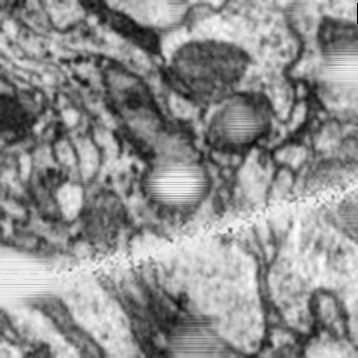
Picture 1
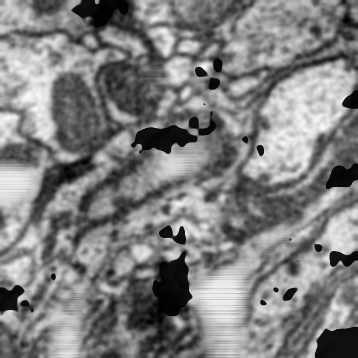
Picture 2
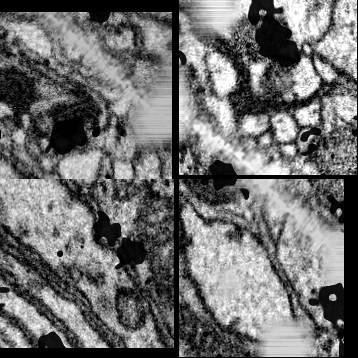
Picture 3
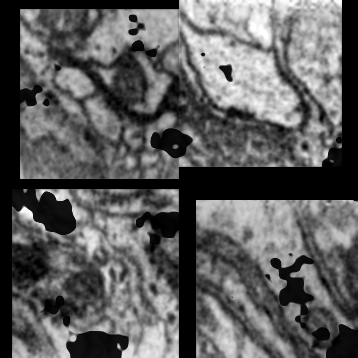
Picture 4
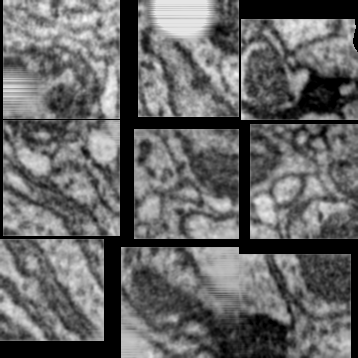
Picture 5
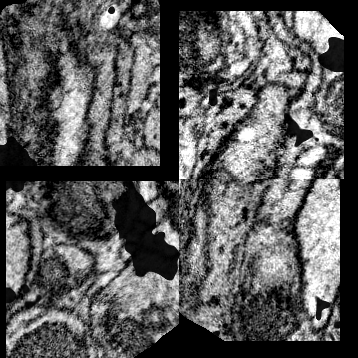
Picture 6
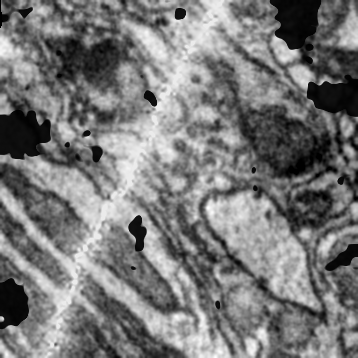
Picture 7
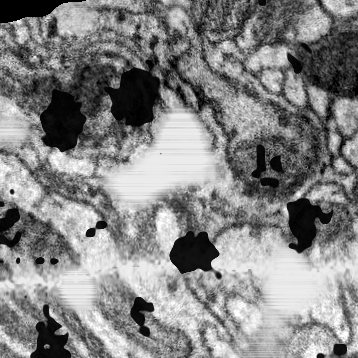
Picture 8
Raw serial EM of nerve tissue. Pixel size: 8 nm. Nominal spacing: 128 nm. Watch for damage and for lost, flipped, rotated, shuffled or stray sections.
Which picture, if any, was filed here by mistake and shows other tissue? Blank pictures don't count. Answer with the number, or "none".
none

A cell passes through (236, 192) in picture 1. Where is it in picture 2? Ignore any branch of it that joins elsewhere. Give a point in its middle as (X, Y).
(174, 73)

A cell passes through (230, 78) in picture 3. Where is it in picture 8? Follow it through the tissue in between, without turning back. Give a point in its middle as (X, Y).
(276, 56)

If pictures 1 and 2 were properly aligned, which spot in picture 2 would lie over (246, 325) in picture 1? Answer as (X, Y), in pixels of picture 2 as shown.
(339, 85)

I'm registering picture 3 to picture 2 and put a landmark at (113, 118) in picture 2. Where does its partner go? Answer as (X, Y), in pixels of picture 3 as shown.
(236, 77)

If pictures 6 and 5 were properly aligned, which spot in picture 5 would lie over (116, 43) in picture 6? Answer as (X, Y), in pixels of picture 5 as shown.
(59, 161)

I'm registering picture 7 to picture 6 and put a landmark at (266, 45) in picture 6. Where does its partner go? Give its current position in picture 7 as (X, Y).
(154, 34)

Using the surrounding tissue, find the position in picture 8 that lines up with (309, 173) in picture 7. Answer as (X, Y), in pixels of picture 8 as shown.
(293, 194)

